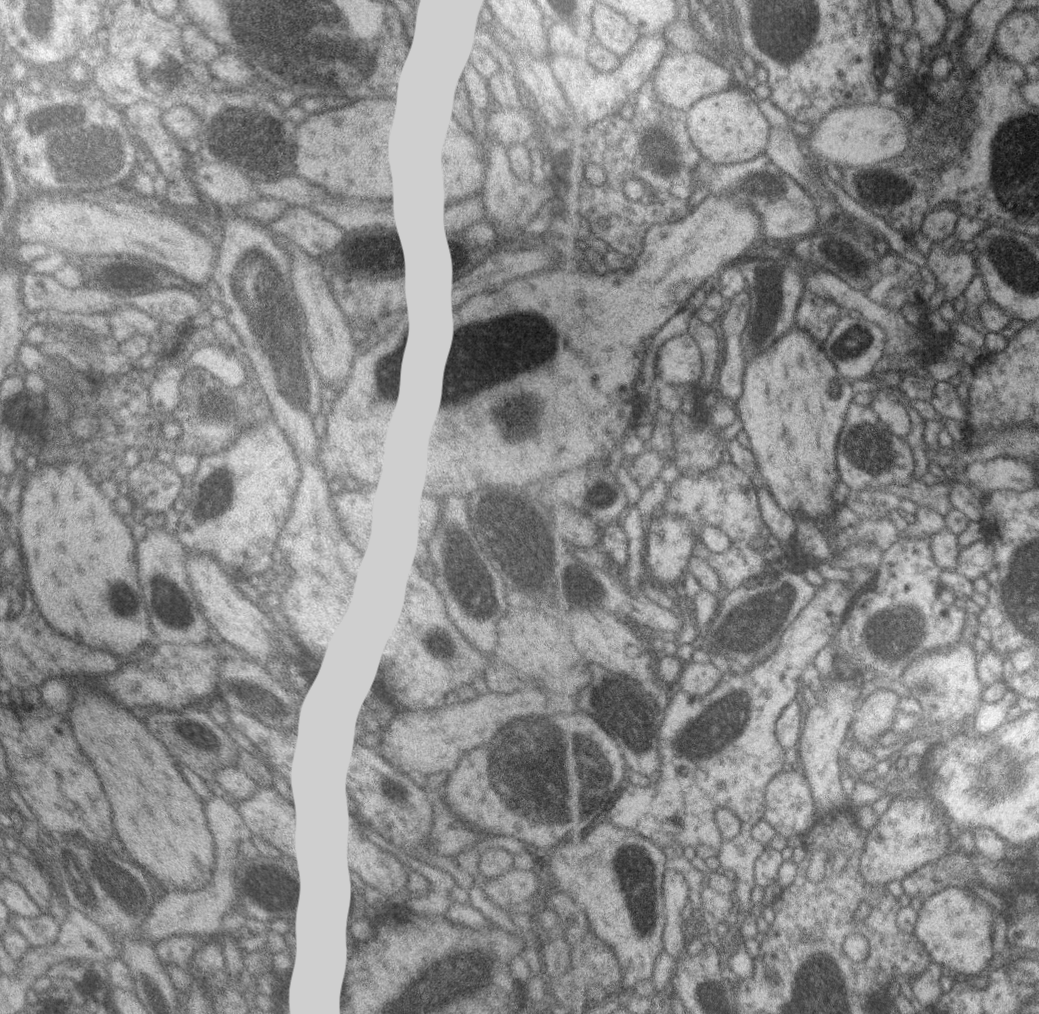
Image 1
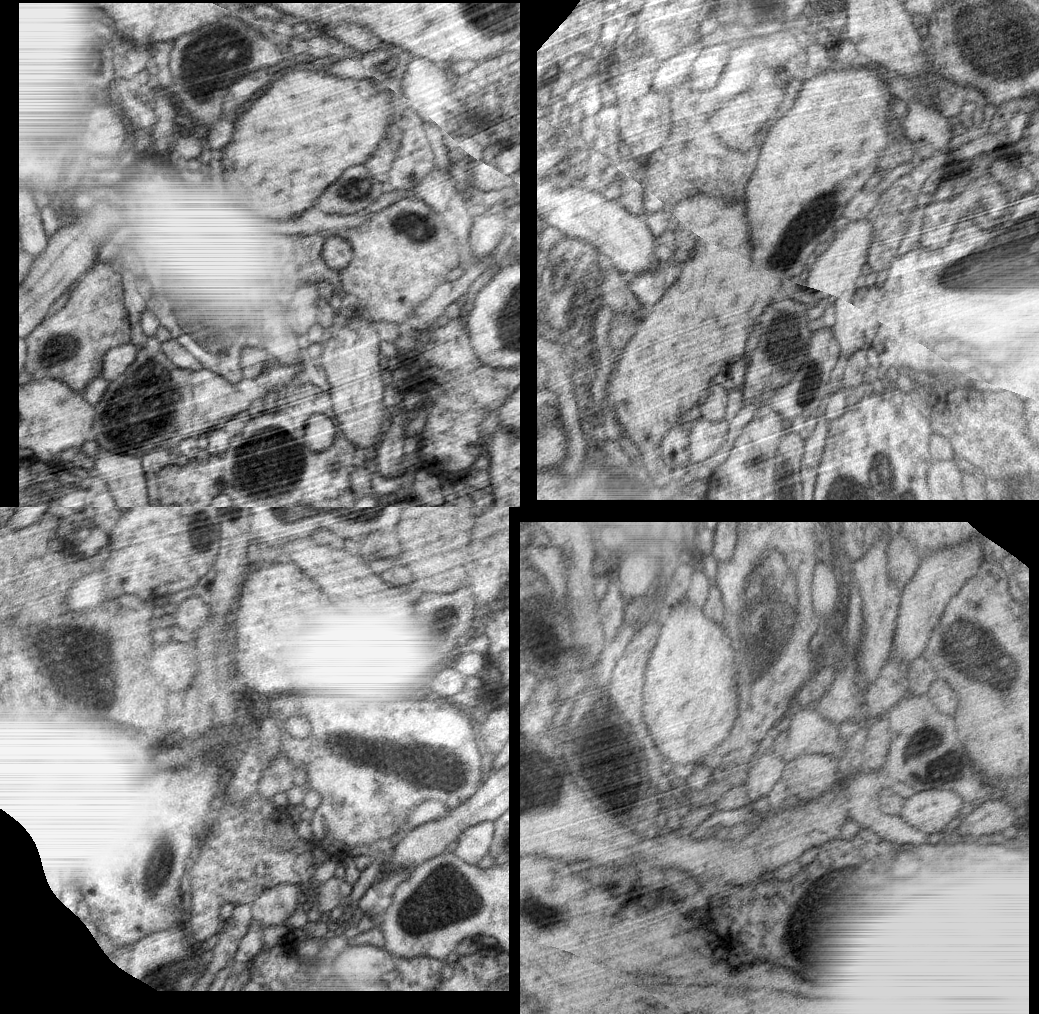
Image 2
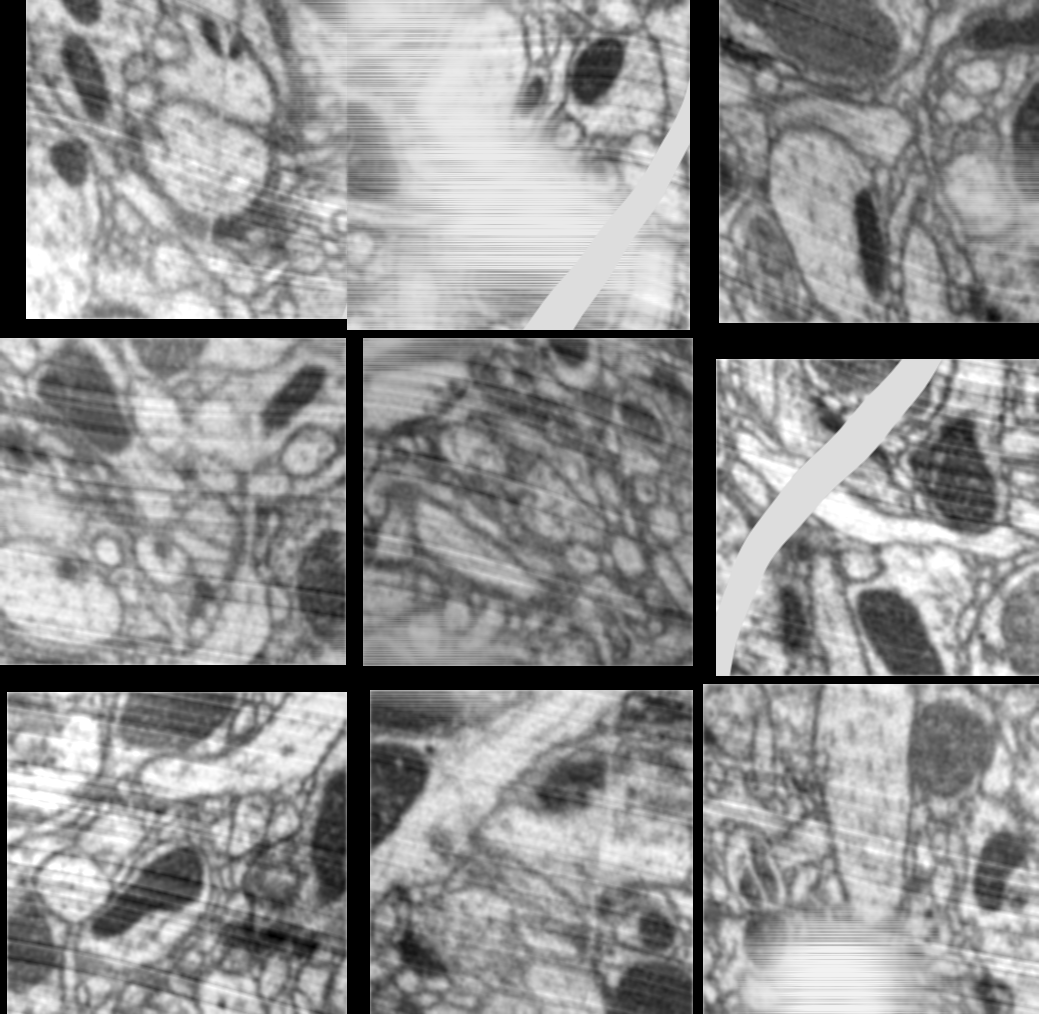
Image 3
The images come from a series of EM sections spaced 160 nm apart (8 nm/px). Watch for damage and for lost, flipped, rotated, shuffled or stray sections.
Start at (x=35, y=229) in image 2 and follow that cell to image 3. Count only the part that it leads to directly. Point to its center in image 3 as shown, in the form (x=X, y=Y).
(x=838, y=506)

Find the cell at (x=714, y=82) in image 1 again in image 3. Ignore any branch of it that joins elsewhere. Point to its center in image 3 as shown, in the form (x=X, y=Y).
(x=118, y=833)

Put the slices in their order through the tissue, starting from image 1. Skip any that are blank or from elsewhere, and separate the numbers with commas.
1, 2, 3

